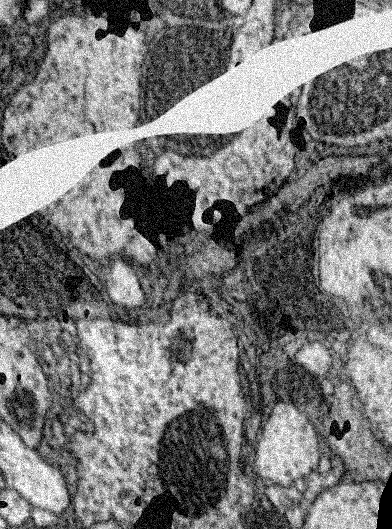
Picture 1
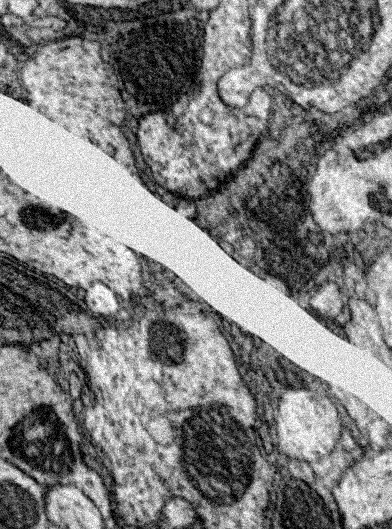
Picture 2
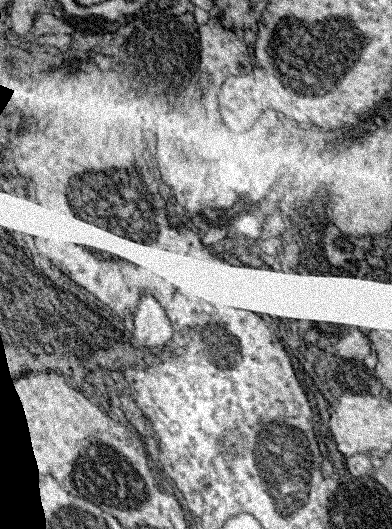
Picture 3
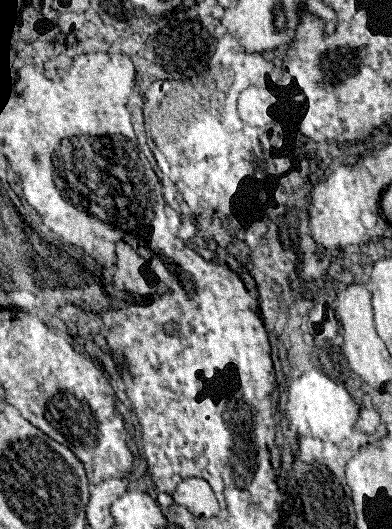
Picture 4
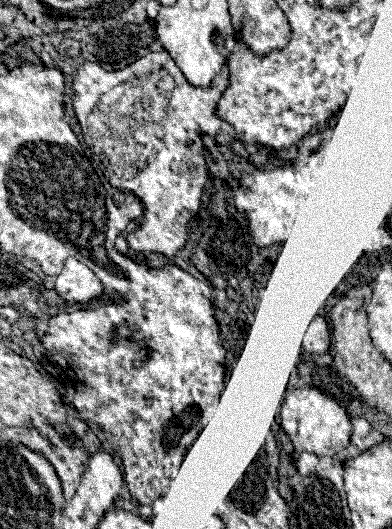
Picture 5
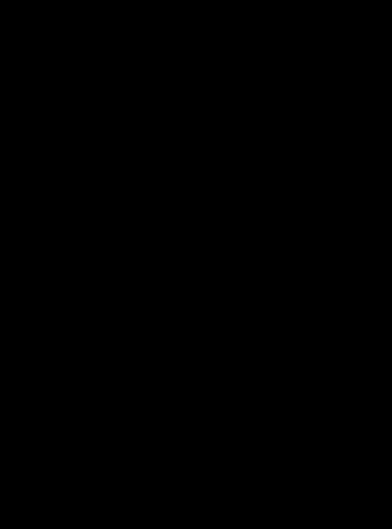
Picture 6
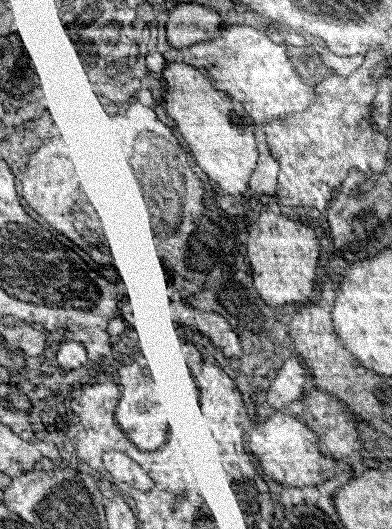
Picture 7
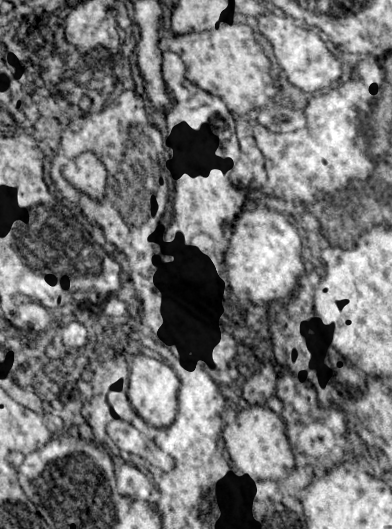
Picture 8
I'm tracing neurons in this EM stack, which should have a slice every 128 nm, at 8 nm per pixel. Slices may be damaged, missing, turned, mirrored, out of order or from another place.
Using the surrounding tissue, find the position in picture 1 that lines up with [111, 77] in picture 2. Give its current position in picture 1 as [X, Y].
[136, 68]

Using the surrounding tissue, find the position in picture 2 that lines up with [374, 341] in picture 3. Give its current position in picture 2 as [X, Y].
[341, 301]

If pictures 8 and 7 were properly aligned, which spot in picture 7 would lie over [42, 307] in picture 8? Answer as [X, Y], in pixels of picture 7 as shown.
[32, 331]

